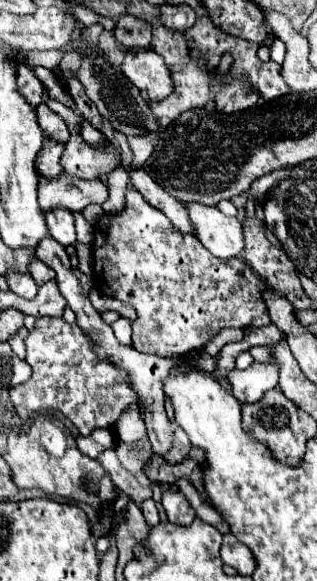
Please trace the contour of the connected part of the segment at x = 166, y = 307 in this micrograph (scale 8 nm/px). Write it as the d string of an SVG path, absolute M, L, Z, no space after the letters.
M127 189L127 203L125 203L125 209L117 215L103 215L95 225L93 225L93 231L95 231L95 239L93 239L93 275L95 275L95 285L97 289L101 289L103 293L109 293L109 297L115 297L123 303L129 303L135 307L137 311L137 321L133 323L133 347L141 353L161 353L165 357L165 353L173 355L187 355L191 351L197 351L197 349L203 349L221 329L225 327L239 327L239 329L247 329L247 327L263 327L263 325L269 325L271 319L269 319L269 313L265 309L265 301L261 297L263 289L265 289L265 281L253 273L253 269L239 257L231 257L231 259L217 259L215 255L211 255L197 237L193 235L181 235L177 233L177 229L173 229L173 225L169 225L169 219L159 211L159 209L153 209L143 197L141 193L135 193L135 189Z

